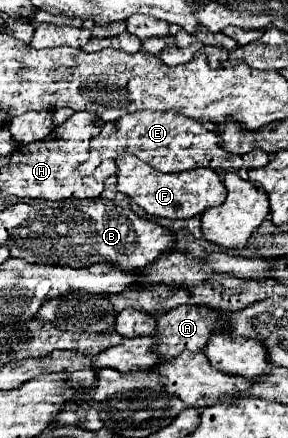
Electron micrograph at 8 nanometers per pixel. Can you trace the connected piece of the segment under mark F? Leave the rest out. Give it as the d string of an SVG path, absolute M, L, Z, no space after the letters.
M133 155L117 157L117 189L131 197L145 213L167 219L191 219L225 201L225 185L213 169L191 169L183 173L159 173Z

